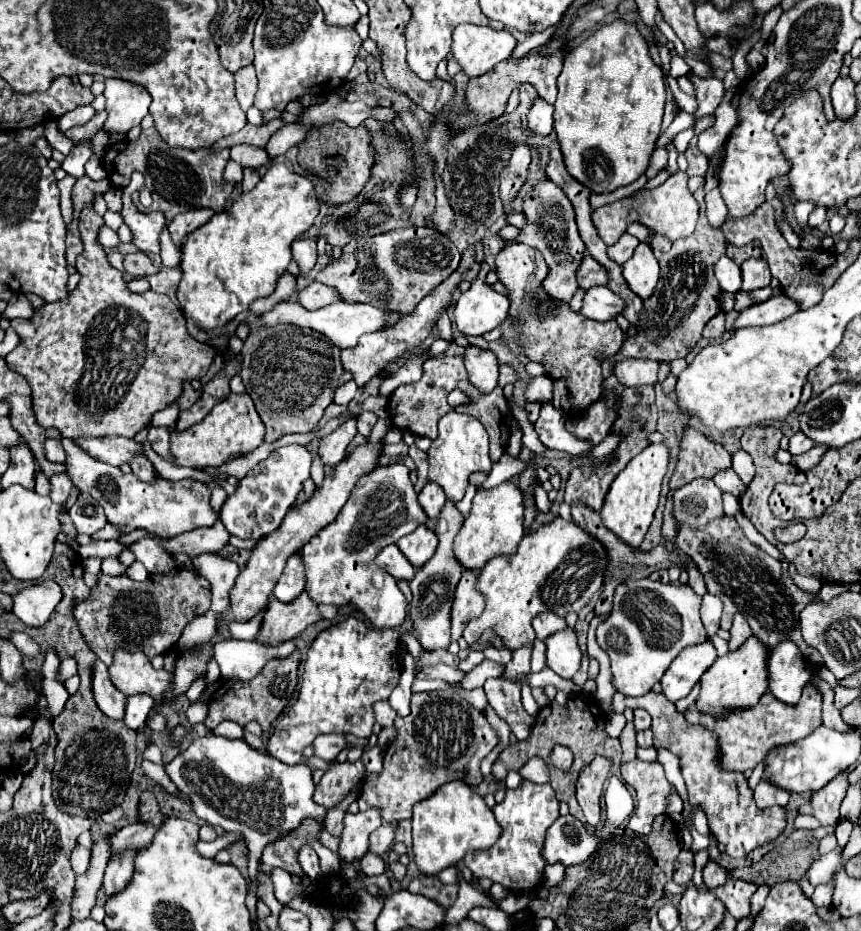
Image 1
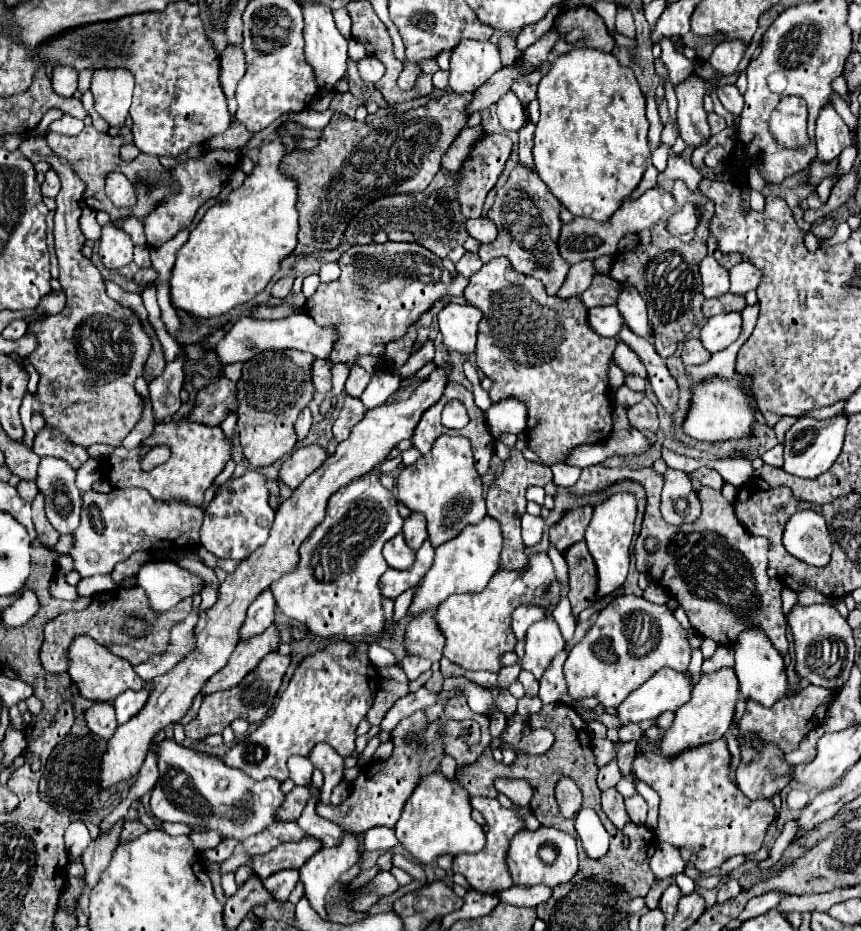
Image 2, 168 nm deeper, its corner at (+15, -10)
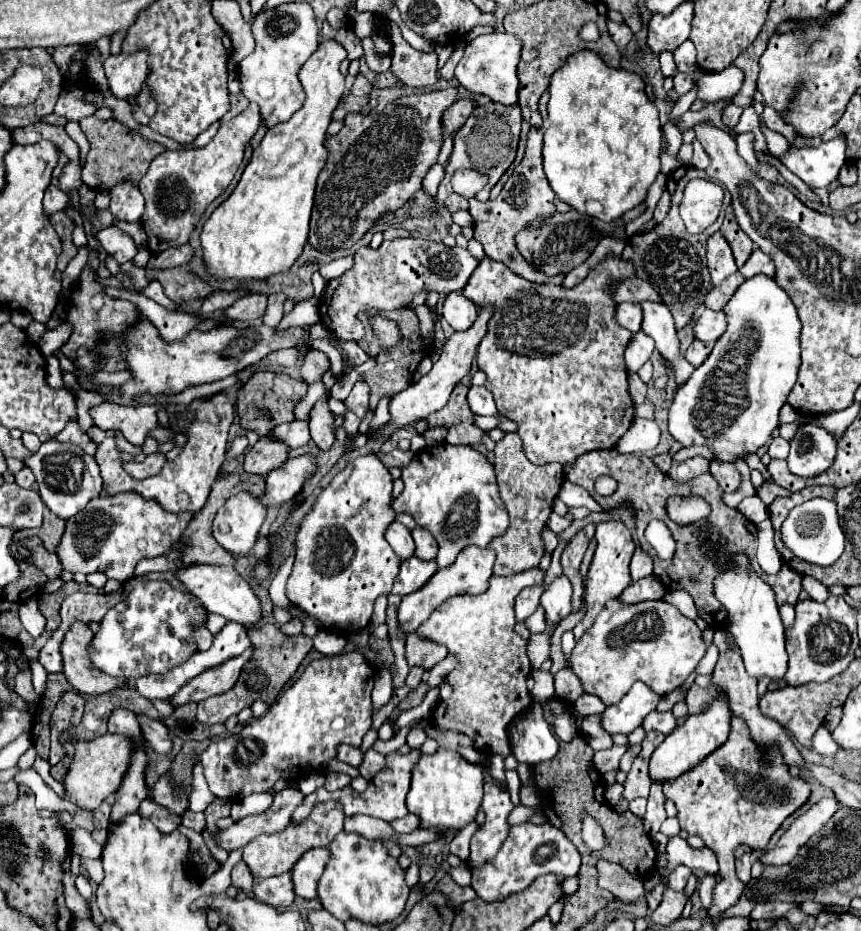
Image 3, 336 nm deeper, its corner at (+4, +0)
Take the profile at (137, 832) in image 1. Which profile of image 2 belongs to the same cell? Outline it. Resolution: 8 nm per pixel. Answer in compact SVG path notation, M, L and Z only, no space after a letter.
M134 819L134 821L126 821L124 823L124 829L122 829L122 835L120 835L120 839L122 841L130 841L130 839L136 839L136 837L140 837L142 833L146 833L148 829L146 829L146 825L142 825L138 819Z

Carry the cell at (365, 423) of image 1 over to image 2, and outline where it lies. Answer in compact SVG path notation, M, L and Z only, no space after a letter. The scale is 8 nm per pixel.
M347 397L343 407L340 409L338 418L332 425L334 431L334 439L336 441L344 441L350 435L350 429L362 419L365 415L366 409L363 407L359 398Z

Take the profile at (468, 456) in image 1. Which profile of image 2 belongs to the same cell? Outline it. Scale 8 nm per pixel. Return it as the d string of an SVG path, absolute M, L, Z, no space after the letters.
M438 437L430 453L400 471L396 489L400 503L426 517L428 541L432 547L454 539L466 525L476 525L486 517L482 481L474 467L470 441L466 437Z

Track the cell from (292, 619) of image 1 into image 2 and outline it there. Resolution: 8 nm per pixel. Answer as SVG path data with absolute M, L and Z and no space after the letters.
M268 627L268 631L264 631L262 635L256 635L254 639L240 641L232 651L226 667L206 681L200 695L236 687L244 679L244 675L250 673L260 663L260 659L276 647L278 647L278 633L274 627Z

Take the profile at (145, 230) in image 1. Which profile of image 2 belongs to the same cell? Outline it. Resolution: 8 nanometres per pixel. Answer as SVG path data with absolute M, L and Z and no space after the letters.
M112 223L102 227L98 255L108 269L120 269L132 261L132 239Z

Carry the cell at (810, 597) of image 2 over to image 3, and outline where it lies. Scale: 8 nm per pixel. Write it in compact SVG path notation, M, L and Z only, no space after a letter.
M803 577L803 589L815 601L825 601L829 597L829 587L823 585L821 581L815 581L813 577Z

